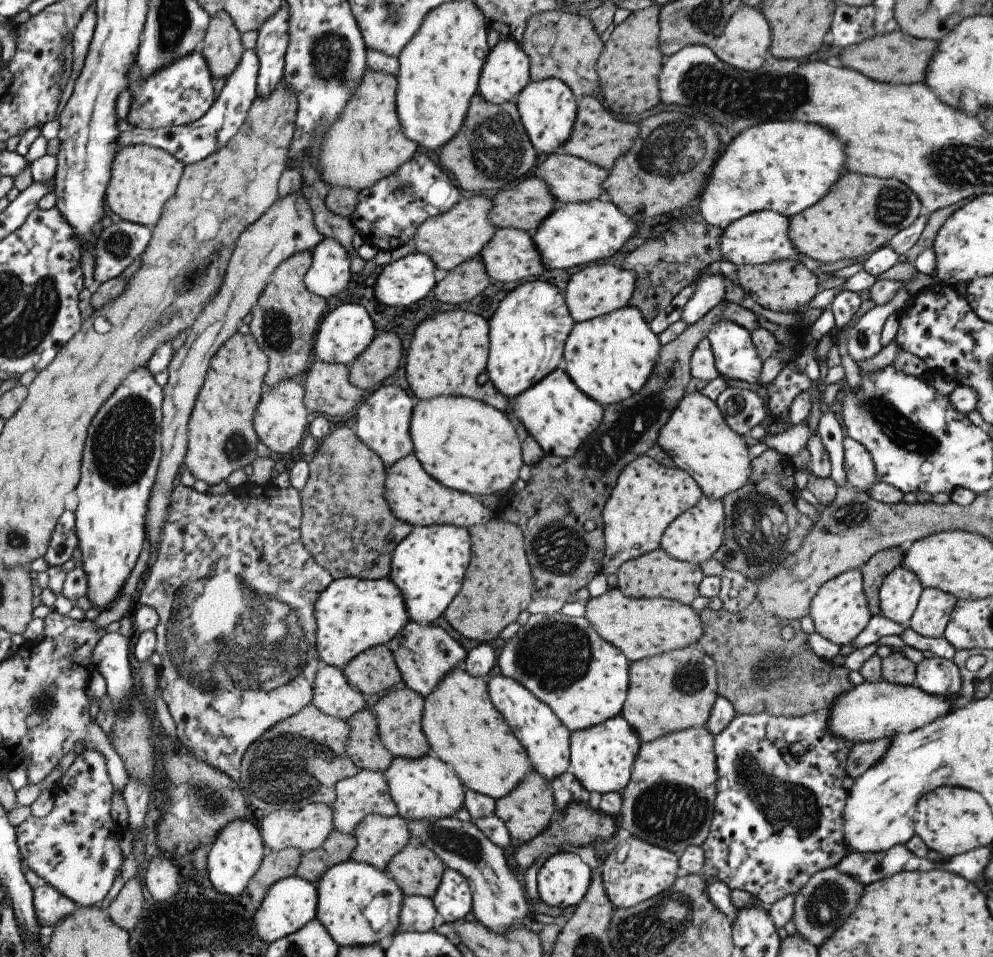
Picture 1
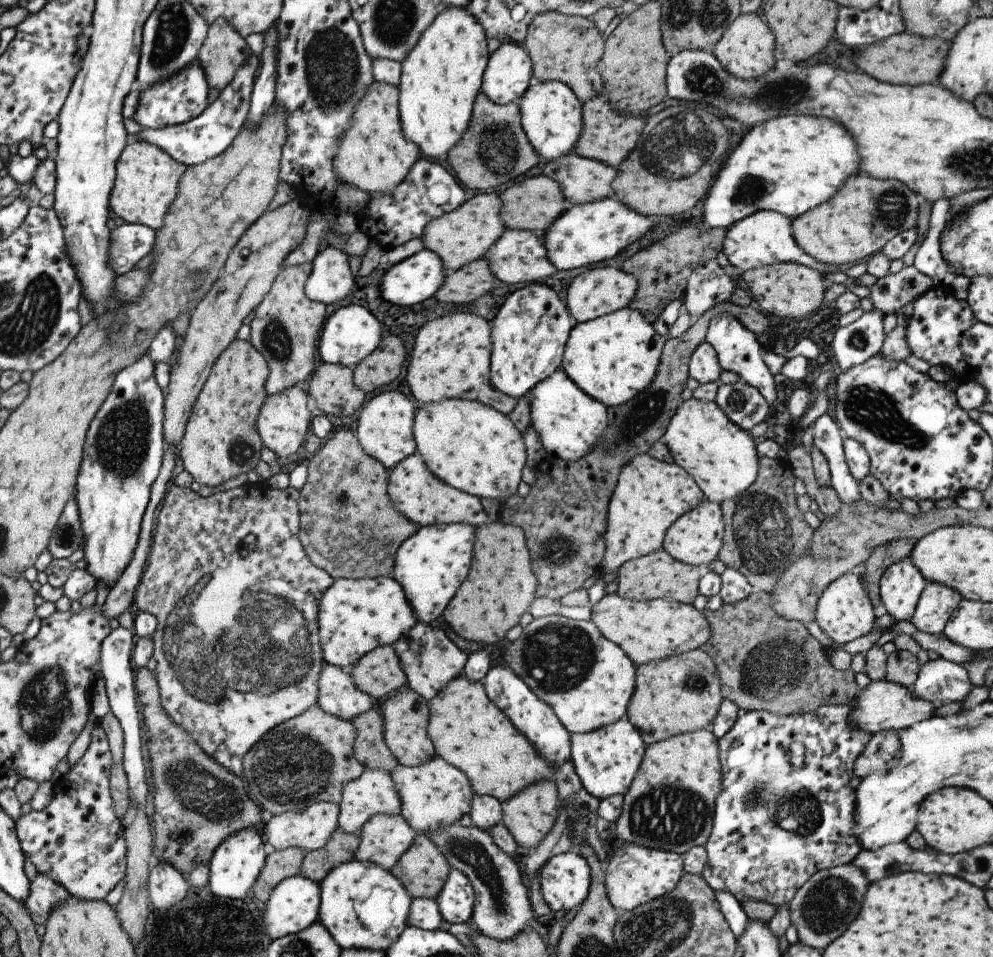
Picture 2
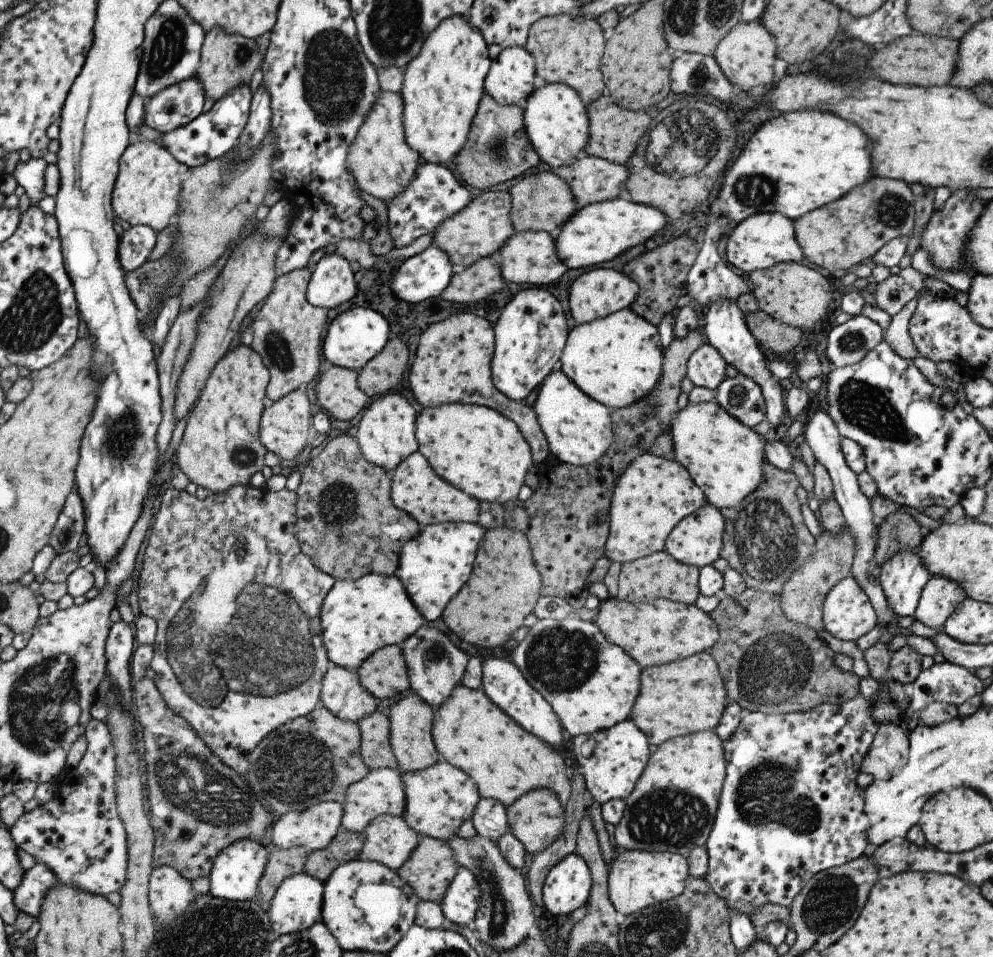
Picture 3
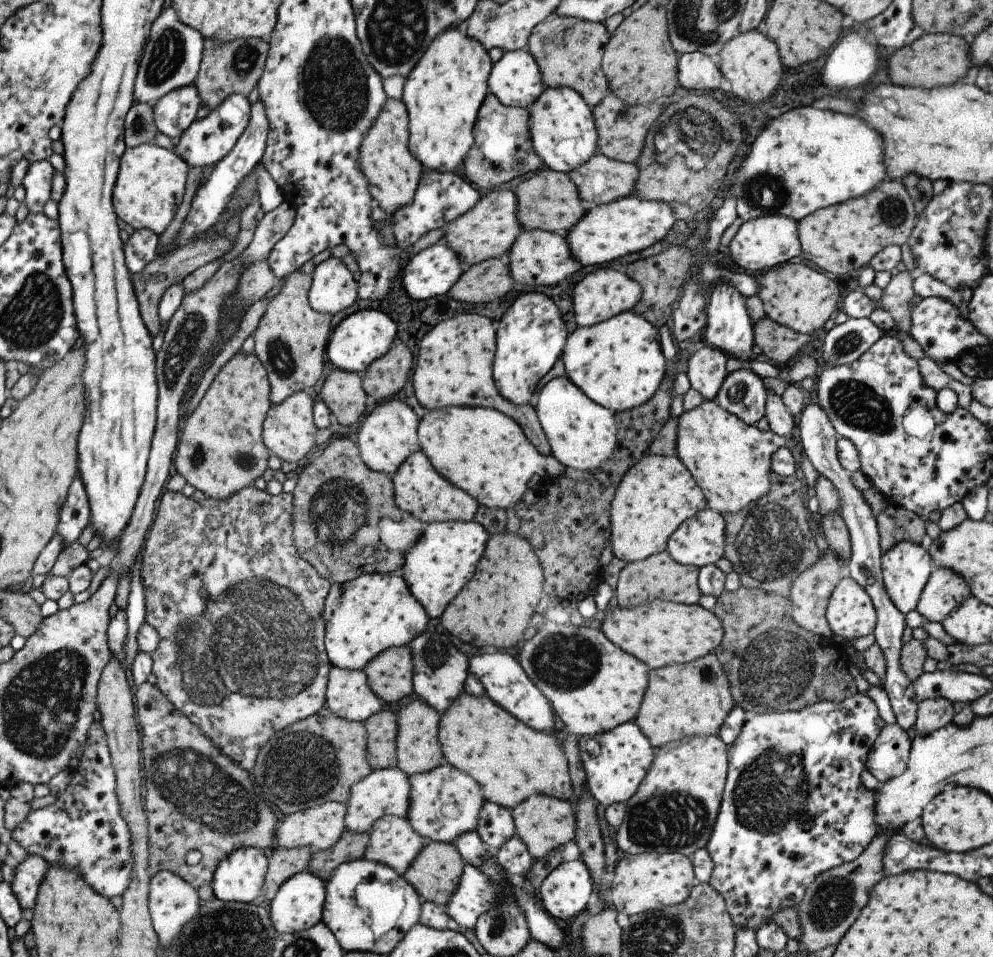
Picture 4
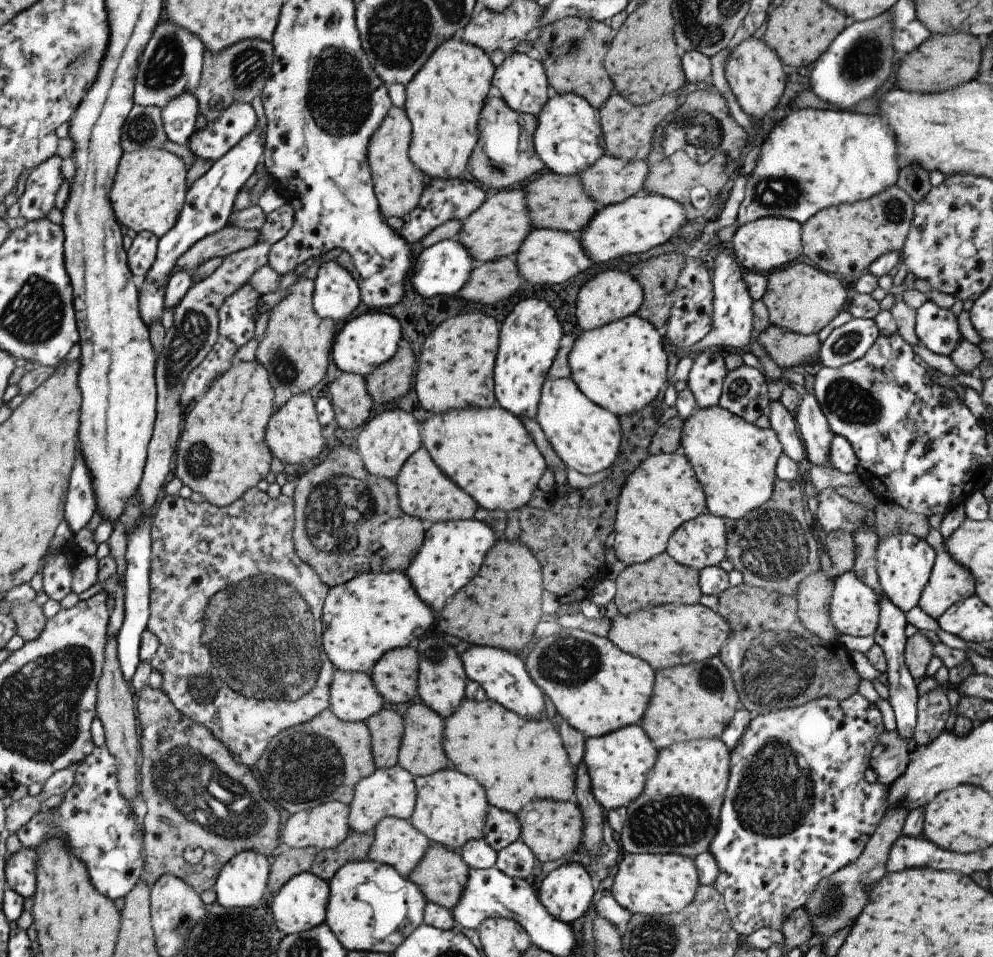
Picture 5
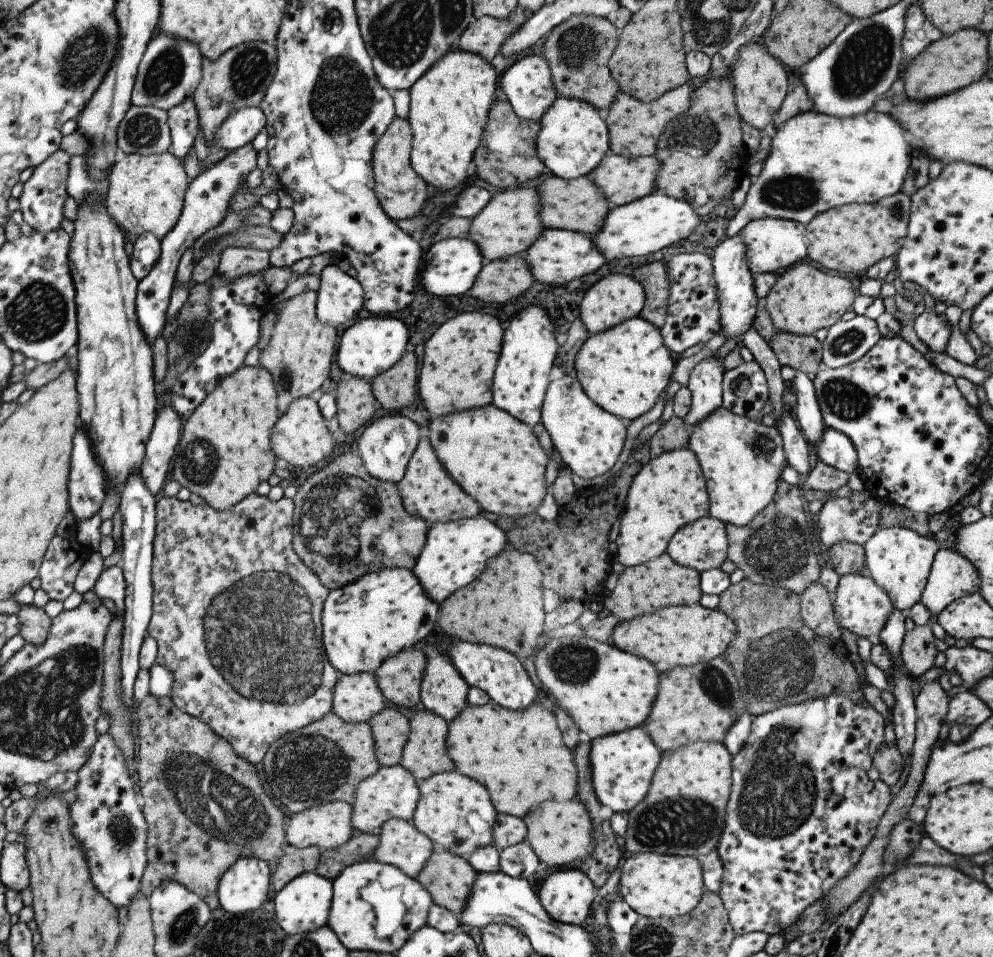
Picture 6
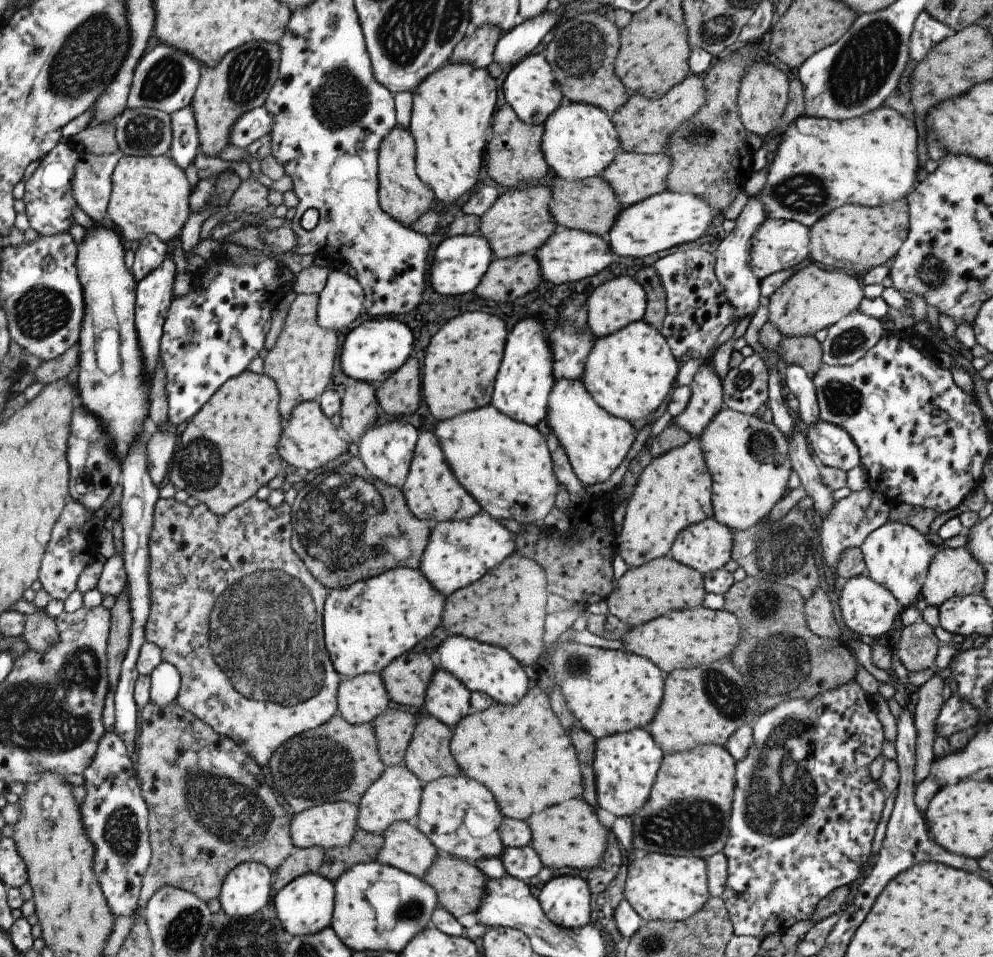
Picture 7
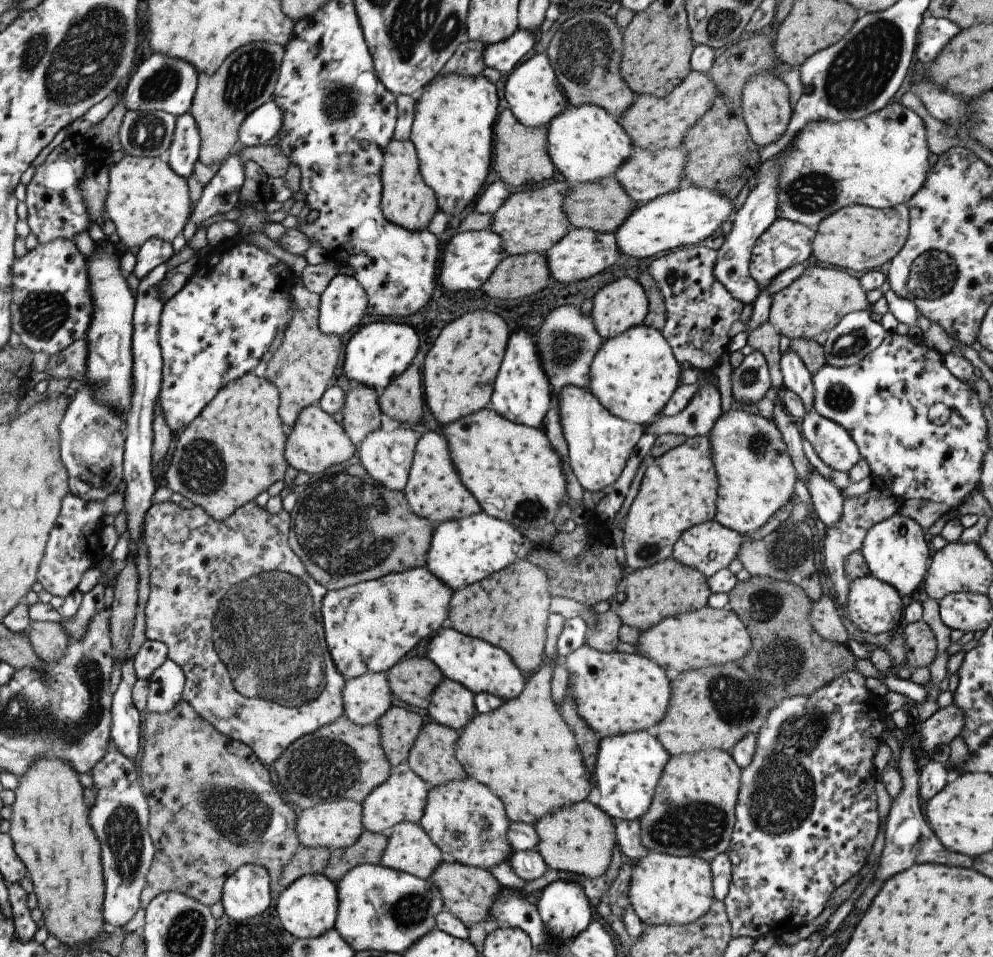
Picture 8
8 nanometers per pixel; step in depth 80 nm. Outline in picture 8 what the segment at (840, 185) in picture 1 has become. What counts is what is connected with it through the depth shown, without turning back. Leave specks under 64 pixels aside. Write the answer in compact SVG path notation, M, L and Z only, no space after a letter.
M905 203L884 209L865 205L841 207L829 216L823 217L816 226L811 243L811 260L855 270L855 272L883 269L901 250L907 233L908 208Z

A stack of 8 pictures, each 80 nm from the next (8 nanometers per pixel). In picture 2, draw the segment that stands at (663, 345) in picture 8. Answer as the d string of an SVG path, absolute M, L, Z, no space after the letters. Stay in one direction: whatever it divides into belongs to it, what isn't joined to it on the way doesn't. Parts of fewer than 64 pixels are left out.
M620 308L609 314L575 323L564 344L559 368L587 396L606 407L623 405L643 393L653 380L665 338L655 333L637 309Z

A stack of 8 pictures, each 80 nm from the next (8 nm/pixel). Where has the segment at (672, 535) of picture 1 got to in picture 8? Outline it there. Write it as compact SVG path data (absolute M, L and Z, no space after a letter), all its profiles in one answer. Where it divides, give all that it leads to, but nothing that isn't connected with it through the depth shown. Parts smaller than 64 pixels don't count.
M705 521L684 530L672 546L671 557L682 565L698 570L705 578L715 574L736 558L743 534L721 526L717 521Z

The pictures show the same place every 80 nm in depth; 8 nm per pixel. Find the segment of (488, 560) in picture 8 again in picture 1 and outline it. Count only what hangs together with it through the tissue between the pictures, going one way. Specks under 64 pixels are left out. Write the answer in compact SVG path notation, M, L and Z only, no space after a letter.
M430 525L413 527L409 535L395 546L391 552L388 578L404 597L409 621L427 625L442 616L461 588L471 558L470 542L469 532L465 528Z

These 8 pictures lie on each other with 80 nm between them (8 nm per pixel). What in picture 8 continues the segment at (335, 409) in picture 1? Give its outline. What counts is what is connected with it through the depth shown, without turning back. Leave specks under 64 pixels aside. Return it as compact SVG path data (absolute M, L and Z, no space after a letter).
M356 383L345 392L340 424L354 446L361 444L371 431L380 428L380 413L374 388Z

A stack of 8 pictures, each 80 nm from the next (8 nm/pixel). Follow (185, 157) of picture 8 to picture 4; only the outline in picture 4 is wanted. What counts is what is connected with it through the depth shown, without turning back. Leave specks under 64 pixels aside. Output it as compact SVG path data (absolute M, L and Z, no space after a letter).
M193 83L167 91L151 105L157 131L173 141L195 120L201 106Z

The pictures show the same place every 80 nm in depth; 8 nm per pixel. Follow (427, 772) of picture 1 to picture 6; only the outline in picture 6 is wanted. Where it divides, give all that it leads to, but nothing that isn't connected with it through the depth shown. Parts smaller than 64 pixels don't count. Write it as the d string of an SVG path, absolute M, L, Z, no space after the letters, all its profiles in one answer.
M455 768L420 780L417 786L419 796L410 822L431 842L464 859L473 849L492 845L491 829L497 812L484 786Z

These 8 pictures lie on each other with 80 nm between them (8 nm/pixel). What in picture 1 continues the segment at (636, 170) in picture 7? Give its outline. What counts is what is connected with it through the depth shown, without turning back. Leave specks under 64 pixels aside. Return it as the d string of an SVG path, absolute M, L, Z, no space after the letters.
M561 151L549 154L533 172L533 177L543 180L549 184L551 196L555 198L558 205L566 203L588 202L594 199L600 199L605 196L605 190L601 182L609 176L609 170L599 168L595 164L589 164L585 160L580 160L575 156L564 154Z

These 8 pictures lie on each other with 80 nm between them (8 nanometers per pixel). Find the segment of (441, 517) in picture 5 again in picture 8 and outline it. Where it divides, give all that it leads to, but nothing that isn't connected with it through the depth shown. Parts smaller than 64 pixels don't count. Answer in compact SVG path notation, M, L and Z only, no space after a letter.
M424 432L416 440L403 494L410 510L417 516L430 520L434 526L443 521L459 520L481 511L475 497L461 484L450 461L446 440L437 432Z

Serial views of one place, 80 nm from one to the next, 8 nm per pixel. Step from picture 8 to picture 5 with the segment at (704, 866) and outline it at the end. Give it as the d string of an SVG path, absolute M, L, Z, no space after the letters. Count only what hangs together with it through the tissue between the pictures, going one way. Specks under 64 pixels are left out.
M624 853L616 865L617 872L612 878L609 894L631 915L679 912L691 902L699 886L693 859L675 853Z

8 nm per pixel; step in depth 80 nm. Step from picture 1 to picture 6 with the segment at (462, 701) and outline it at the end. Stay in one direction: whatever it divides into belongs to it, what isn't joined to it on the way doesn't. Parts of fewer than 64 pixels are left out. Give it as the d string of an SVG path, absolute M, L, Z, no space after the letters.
M545 697L523 711L503 708L491 700L481 706L467 704L446 725L444 743L448 757L457 771L485 787L497 813L522 819L539 803L575 798L574 756L563 746Z

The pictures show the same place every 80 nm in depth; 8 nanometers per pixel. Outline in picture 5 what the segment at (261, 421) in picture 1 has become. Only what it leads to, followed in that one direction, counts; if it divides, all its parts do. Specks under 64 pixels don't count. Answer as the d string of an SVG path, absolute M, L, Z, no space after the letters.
M299 393L288 398L283 405L276 408L266 424L264 438L272 456L282 464L303 464L308 466L321 452L325 440L321 438L321 425L317 422L314 403L310 394Z

